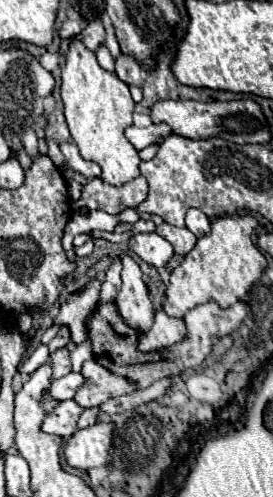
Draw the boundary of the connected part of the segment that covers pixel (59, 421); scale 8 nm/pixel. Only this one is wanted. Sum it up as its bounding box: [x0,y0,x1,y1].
[42,400,84,438]

